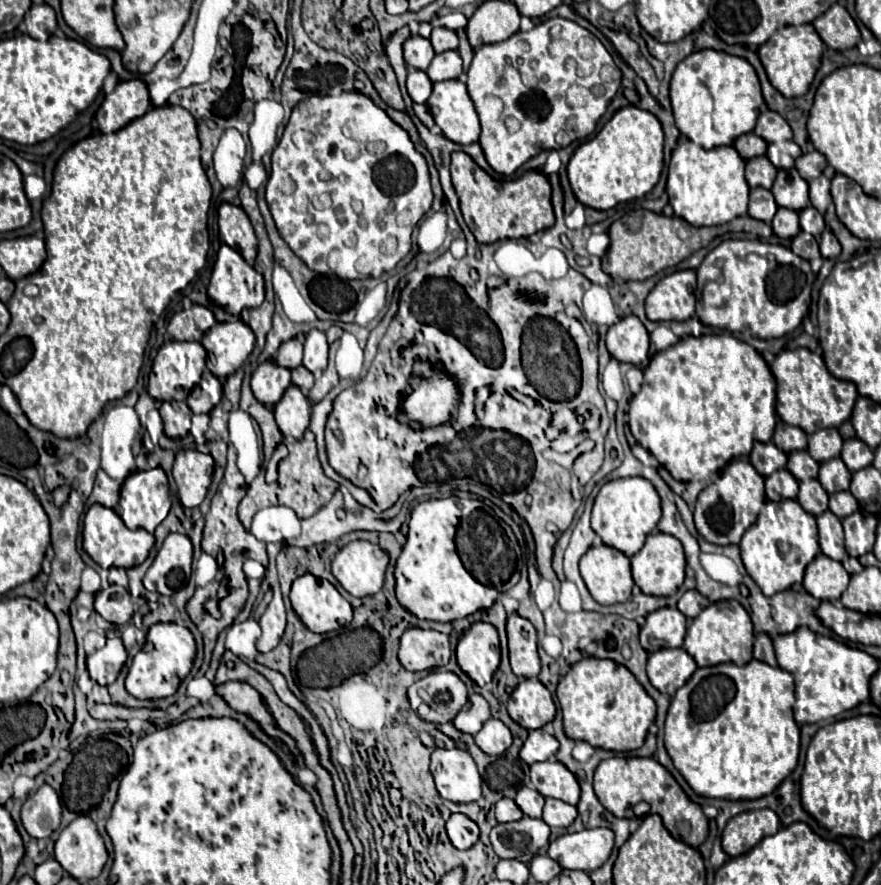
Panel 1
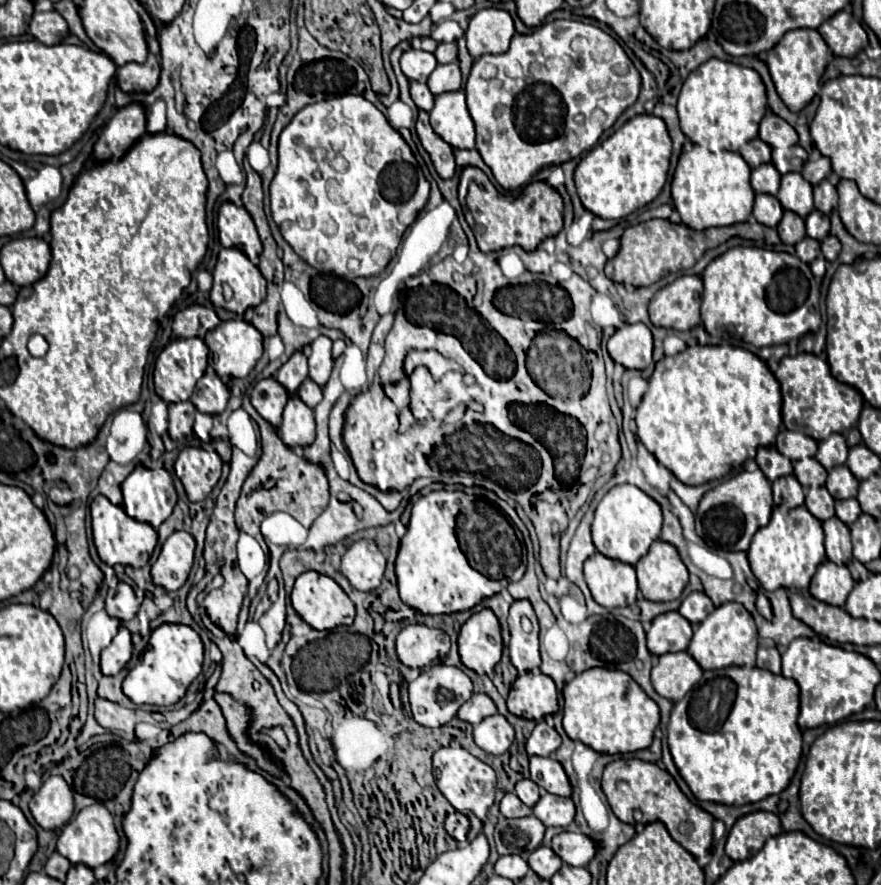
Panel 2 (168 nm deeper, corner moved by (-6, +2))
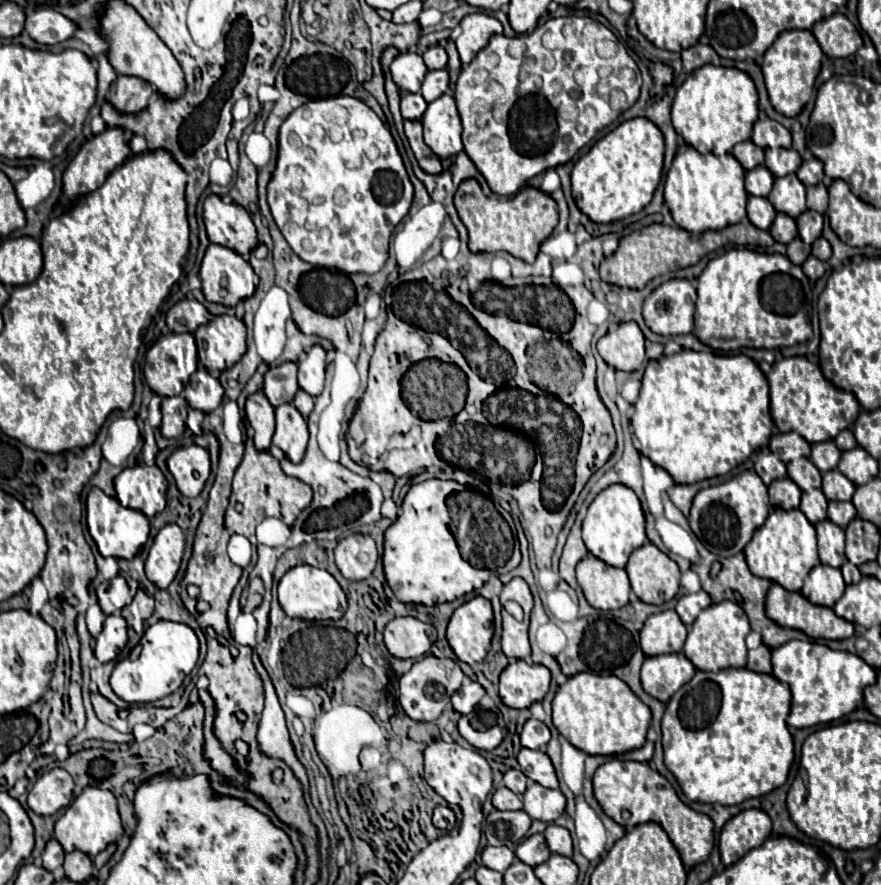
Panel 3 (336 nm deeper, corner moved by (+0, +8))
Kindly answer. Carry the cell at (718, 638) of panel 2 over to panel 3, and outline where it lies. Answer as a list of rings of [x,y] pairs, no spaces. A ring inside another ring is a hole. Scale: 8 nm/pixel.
[[[729,600],[711,604],[697,616],[695,624],[690,626],[683,654],[697,670],[703,672],[719,672],[721,668],[743,668],[747,664],[745,638],[749,630],[749,620],[739,604]]]

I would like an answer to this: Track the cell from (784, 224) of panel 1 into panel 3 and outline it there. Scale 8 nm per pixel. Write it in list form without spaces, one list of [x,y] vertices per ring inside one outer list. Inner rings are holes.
[[[777,214],[777,218],[771,224],[771,230],[769,232],[775,238],[775,242],[789,244],[793,238],[797,238],[797,224],[795,224],[795,220],[791,216]]]

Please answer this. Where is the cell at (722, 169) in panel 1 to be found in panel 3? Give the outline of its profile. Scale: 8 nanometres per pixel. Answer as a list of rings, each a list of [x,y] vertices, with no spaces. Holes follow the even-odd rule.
[[[691,146],[677,154],[665,178],[665,204],[669,206],[675,224],[687,232],[707,232],[741,222],[747,216],[747,192],[743,188],[743,176],[745,170],[733,154],[701,154]]]

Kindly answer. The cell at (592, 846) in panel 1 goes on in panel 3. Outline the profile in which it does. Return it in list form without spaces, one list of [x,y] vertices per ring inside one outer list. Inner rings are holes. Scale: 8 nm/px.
[[[549,824],[543,832],[547,846],[551,852],[561,854],[561,856],[573,856],[573,846],[571,846],[571,834],[567,828],[557,826],[557,824]]]

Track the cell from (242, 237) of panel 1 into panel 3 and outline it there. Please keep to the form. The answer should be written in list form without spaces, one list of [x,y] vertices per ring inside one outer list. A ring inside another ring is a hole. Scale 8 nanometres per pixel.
[[[211,194],[203,204],[203,222],[211,242],[227,246],[249,258],[251,250],[257,246],[257,230],[245,208],[231,202],[225,204],[219,196]]]

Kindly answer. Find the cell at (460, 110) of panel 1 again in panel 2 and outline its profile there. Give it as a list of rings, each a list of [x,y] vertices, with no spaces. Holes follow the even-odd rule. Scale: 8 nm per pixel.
[[[463,90],[435,96],[431,126],[453,148],[475,148],[475,124],[467,110]]]

